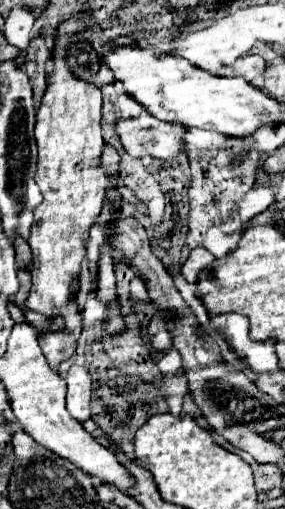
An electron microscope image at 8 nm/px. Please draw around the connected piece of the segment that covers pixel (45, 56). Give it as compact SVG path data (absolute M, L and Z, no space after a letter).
M40 34L30 40L30 46L26 48L26 58L24 58L24 68L28 70L28 76L32 78L34 102L40 102L40 94L44 92L48 60L50 60L50 48L46 46L46 38Z

